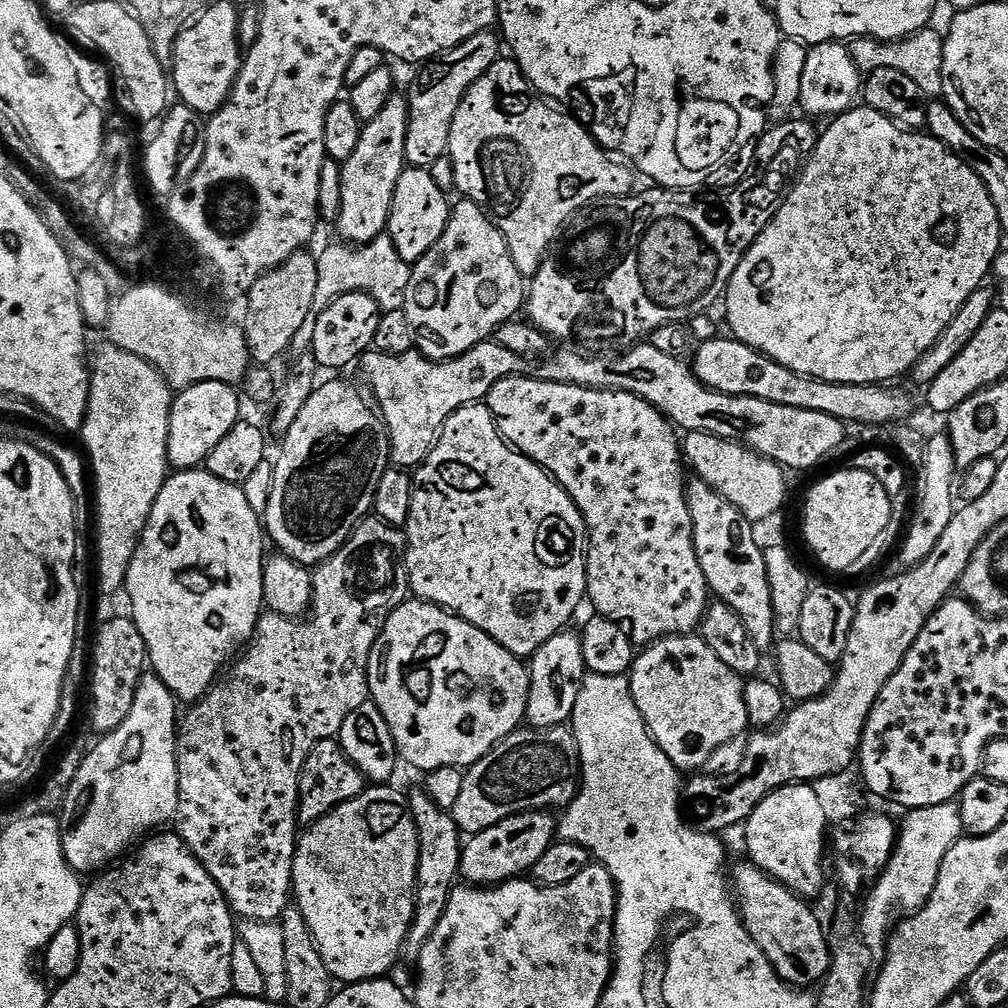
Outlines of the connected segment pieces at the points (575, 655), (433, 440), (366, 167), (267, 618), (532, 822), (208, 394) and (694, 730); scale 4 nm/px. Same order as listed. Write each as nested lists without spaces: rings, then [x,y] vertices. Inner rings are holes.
[[[565,630],[546,642],[530,657],[530,690],[528,691],[528,714],[526,724],[532,730],[545,730],[567,725],[574,714],[578,694],[586,675],[584,650],[580,636]]]
[[[485,342],[474,346],[469,352],[463,352],[461,356],[455,356],[452,360],[430,360],[427,356],[421,356],[416,350],[401,356],[388,356],[384,352],[369,350],[362,357],[363,364],[364,376],[368,379],[373,394],[376,395],[375,407],[388,428],[388,437],[392,439],[391,463],[401,470],[415,470],[436,449],[444,423],[459,408],[465,408],[467,404],[481,403],[499,380],[523,373],[526,360],[525,357],[506,350],[500,344]]]
[[[394,94],[378,118],[361,127],[354,154],[343,161],[341,174],[341,210],[338,219],[341,241],[361,246],[385,235],[388,215],[394,202],[398,178],[406,167],[404,151],[408,133],[408,102],[403,95]]]
[[[369,518],[362,521],[356,527],[350,539],[332,556],[330,561],[330,567],[332,567],[333,574],[336,575],[337,582],[344,585],[320,584],[320,582],[312,585],[312,607],[310,609],[312,624],[304,624],[308,622],[297,623],[295,619],[280,616],[276,612],[261,615],[260,627],[256,635],[252,637],[243,655],[227,669],[227,672],[229,671],[228,677],[226,677],[226,672],[223,679],[209,691],[202,702],[189,707],[192,709],[189,710],[188,717],[185,720],[183,717],[182,727],[178,732],[178,755],[176,758],[178,790],[180,791],[180,805],[176,811],[176,820],[178,825],[180,824],[178,835],[192,849],[192,855],[199,858],[201,866],[208,871],[210,878],[214,878],[214,882],[218,882],[218,886],[224,897],[227,898],[233,913],[241,921],[271,920],[276,922],[290,907],[290,897],[294,892],[292,887],[292,863],[296,857],[298,847],[296,824],[298,825],[298,813],[300,811],[300,775],[304,769],[304,763],[318,742],[339,737],[346,718],[350,718],[350,714],[354,710],[358,710],[358,706],[362,706],[369,699],[368,663],[372,657],[372,651],[380,639],[380,633],[383,632],[384,624],[390,618],[390,614],[398,606],[402,606],[410,596],[407,558],[408,538],[401,529],[394,527],[392,524],[387,524],[385,520],[379,518]]]
[[[548,810],[543,812],[523,812],[521,816],[506,818],[502,822],[495,824],[490,830],[479,832],[476,836],[471,837],[463,845],[460,853],[460,876],[463,879],[468,879],[465,881],[472,886],[495,886],[531,873],[532,868],[538,862],[538,858],[542,858],[542,854],[546,854],[546,850],[557,839],[558,820],[556,816],[555,818],[552,816],[555,815]]]
[[[220,381],[199,382],[181,391],[173,399],[172,413],[170,414],[170,430],[168,431],[168,463],[176,470],[196,470],[207,461],[208,455],[230,434],[235,424],[241,423],[240,396],[237,389],[231,384],[223,384]]]
[[[703,635],[665,636],[664,639],[647,645],[641,652],[644,653],[635,657],[630,673],[632,697],[646,722],[648,733],[656,739],[656,744],[666,754],[666,758],[670,758],[676,769],[703,769],[700,767],[719,748],[726,747],[731,740],[736,740],[744,731],[749,731],[744,701],[745,681],[714,654]]]

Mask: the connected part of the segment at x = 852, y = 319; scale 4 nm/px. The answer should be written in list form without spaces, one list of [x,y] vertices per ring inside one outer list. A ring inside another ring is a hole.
[[[853,106],[844,112],[841,116],[835,117],[831,121],[832,124],[828,129],[819,133],[819,140],[812,156],[808,162],[803,165],[804,173],[800,176],[800,181],[792,188],[792,193],[783,197],[782,203],[776,209],[772,220],[762,230],[762,234],[756,239],[751,246],[748,247],[748,253],[744,255],[744,261],[738,266],[738,270],[734,270],[734,274],[728,283],[728,291],[722,300],[722,308],[728,311],[728,328],[733,337],[741,340],[746,346],[756,348],[765,356],[770,357],[774,362],[778,362],[782,366],[786,366],[790,370],[794,370],[803,376],[812,376],[816,380],[825,380],[826,382],[834,382],[835,384],[875,384],[877,386],[887,385],[887,380],[896,380],[899,376],[907,377],[911,373],[913,366],[924,356],[924,351],[939,339],[944,330],[950,326],[950,322],[954,322],[954,316],[958,314],[958,310],[962,310],[962,306],[970,298],[970,294],[974,294],[985,283],[984,280],[989,279],[990,273],[993,271],[997,256],[1002,251],[1000,239],[1002,233],[1000,230],[1000,219],[998,218],[998,210],[994,206],[994,202],[990,198],[990,194],[986,190],[986,186],[982,182],[982,178],[978,178],[978,174],[974,174],[974,170],[970,170],[970,166],[966,166],[964,161],[960,159],[957,153],[953,152],[942,142],[935,140],[933,136],[929,136],[920,130],[909,130],[895,124],[890,118],[886,118],[882,114],[878,114],[878,110],[867,106]]]

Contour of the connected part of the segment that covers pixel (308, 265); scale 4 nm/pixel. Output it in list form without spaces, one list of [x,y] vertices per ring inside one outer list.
[[[311,251],[295,252],[285,264],[280,264],[260,276],[258,282],[246,294],[248,300],[248,322],[243,325],[247,336],[251,359],[260,366],[272,366],[291,349],[294,336],[305,322],[314,305],[317,293],[318,266],[317,257]]]

